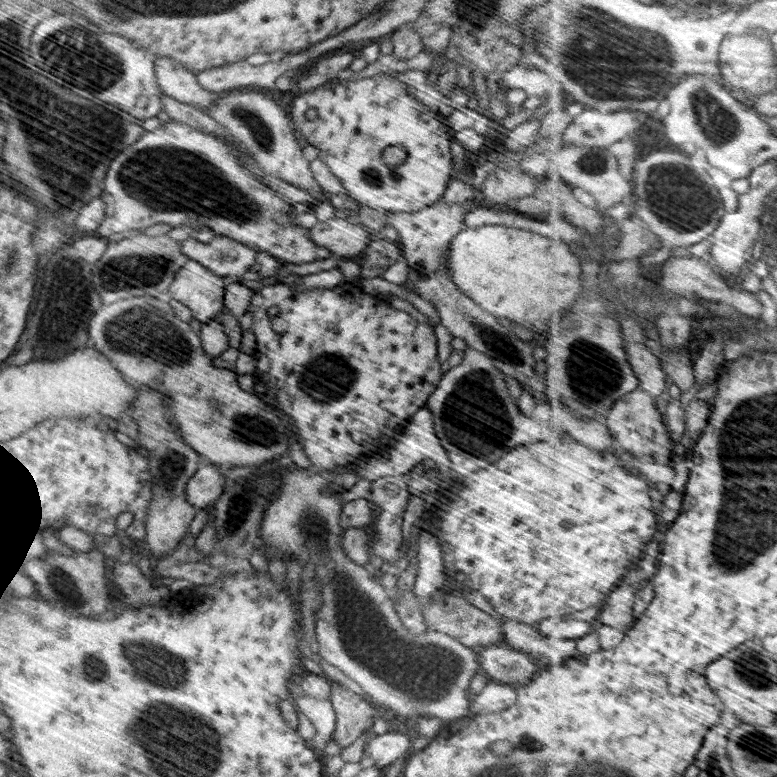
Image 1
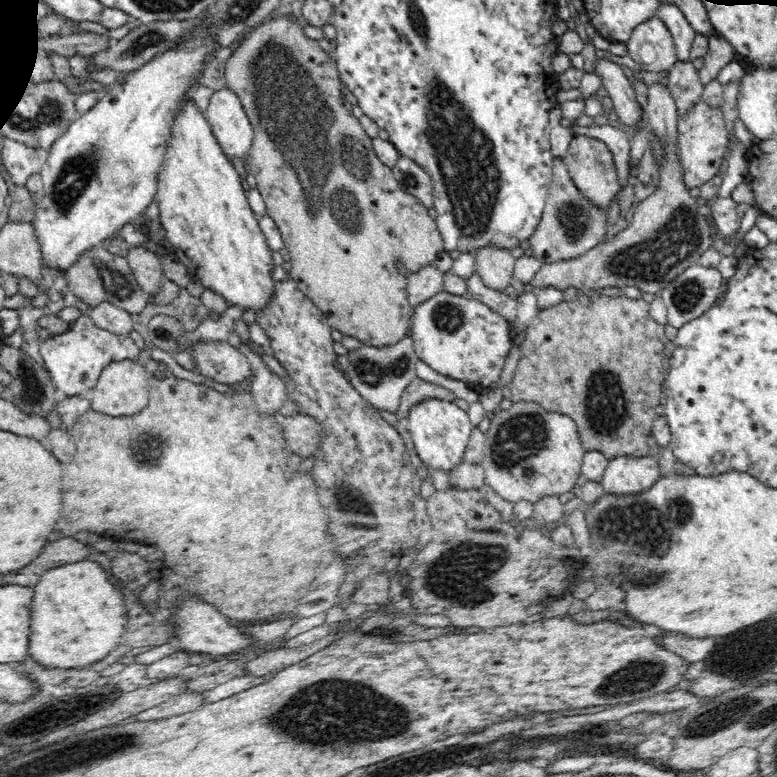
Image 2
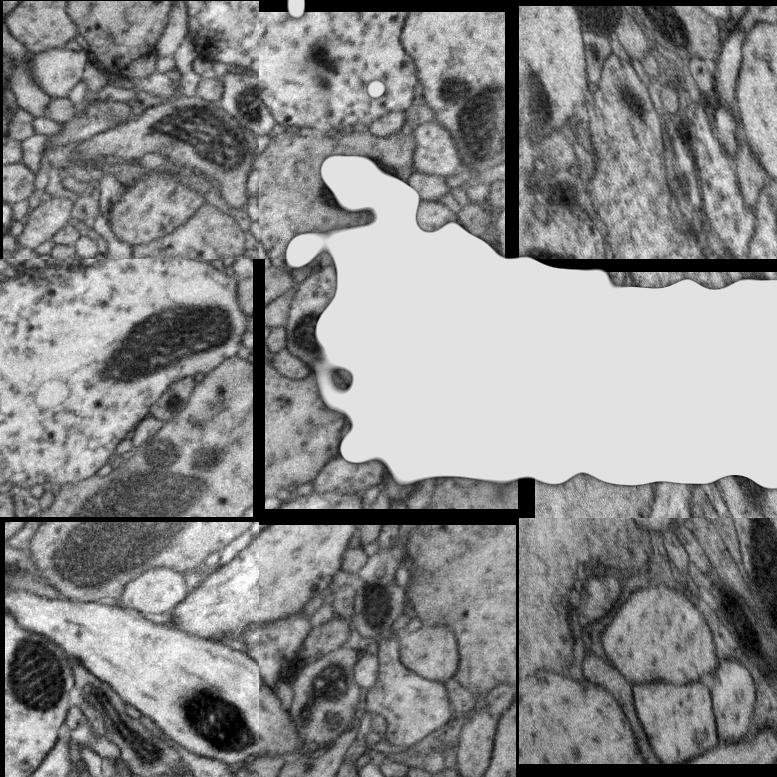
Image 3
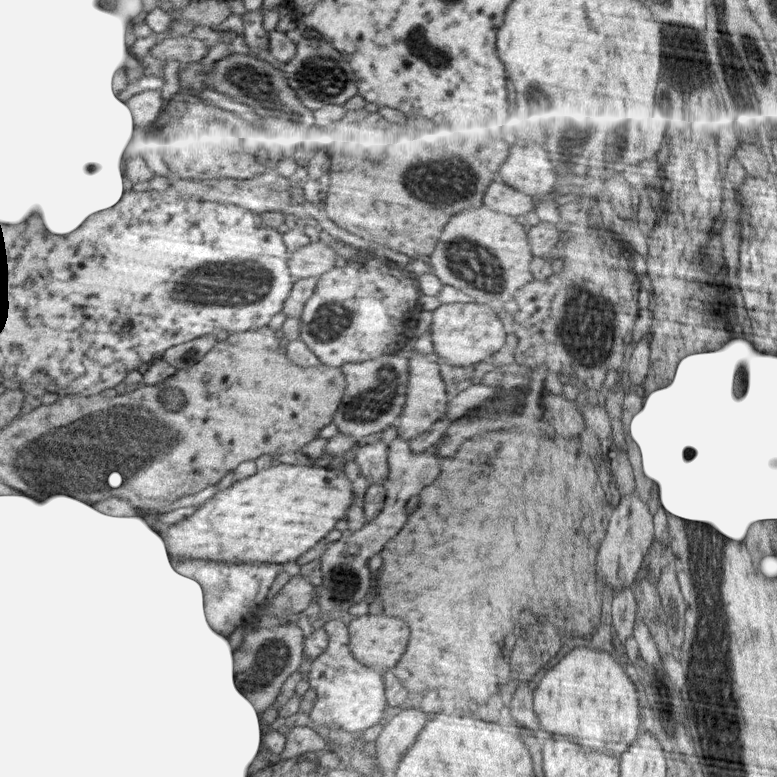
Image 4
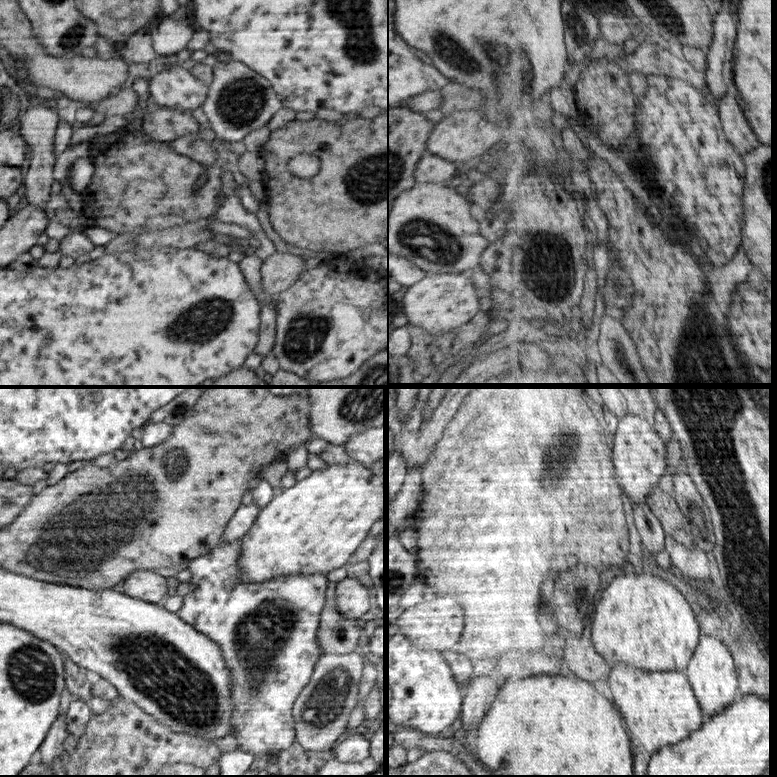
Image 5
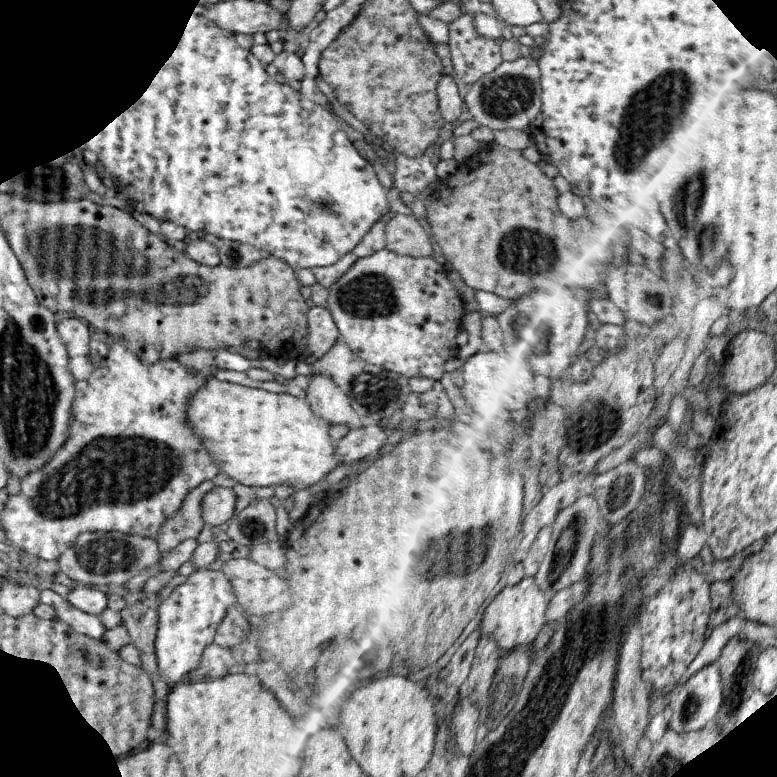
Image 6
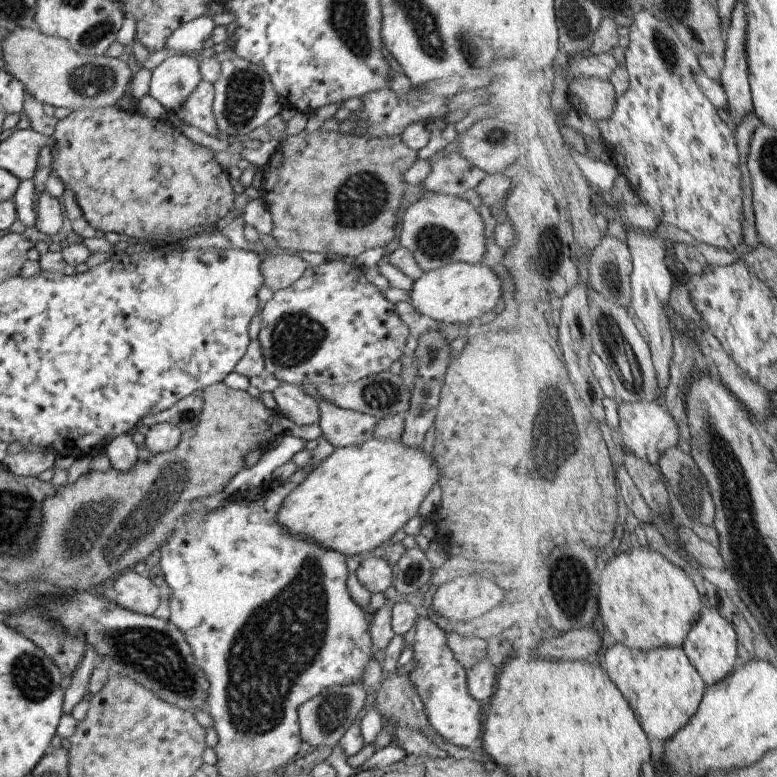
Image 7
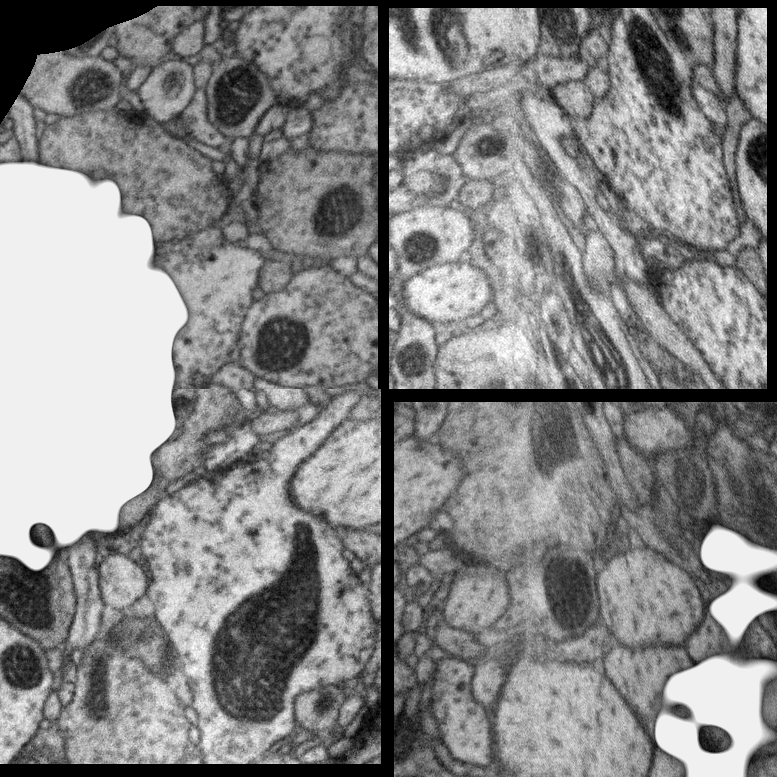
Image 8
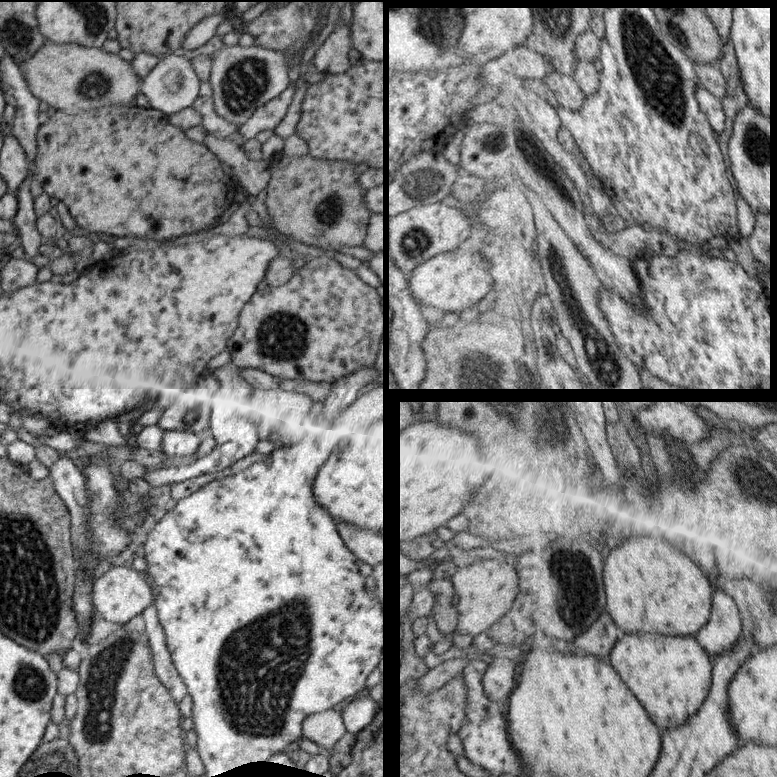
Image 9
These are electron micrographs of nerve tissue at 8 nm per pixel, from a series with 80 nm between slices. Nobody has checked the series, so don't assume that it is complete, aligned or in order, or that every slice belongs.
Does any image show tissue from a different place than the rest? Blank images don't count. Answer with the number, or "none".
1

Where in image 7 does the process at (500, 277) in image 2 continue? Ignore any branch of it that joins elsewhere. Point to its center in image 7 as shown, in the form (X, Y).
(277, 272)

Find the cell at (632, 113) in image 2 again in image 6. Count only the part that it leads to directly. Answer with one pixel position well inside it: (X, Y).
(238, 16)

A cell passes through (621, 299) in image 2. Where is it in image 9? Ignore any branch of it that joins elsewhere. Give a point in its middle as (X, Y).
(317, 203)

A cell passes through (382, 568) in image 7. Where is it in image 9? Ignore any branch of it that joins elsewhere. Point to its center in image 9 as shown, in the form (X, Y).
(369, 548)

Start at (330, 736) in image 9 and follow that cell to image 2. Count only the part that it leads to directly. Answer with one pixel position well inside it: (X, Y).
(99, 275)

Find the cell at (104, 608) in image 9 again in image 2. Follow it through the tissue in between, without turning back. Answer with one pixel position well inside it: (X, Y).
(225, 113)

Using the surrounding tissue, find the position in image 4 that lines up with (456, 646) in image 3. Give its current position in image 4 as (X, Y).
(397, 650)

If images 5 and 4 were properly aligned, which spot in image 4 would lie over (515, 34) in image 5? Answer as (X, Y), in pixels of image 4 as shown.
(601, 88)

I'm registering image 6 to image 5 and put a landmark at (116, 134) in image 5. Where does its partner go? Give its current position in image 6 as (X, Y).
(402, 25)

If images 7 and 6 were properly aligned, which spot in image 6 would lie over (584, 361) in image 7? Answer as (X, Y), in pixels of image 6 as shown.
(539, 515)

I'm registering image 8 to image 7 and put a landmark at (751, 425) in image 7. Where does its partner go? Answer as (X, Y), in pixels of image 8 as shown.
(756, 438)

